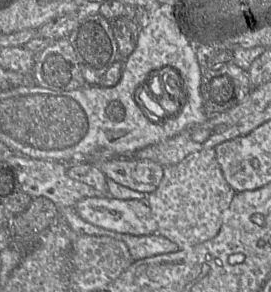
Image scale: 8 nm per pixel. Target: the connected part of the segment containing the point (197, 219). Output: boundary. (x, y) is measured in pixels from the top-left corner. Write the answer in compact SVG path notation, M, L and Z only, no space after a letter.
M210 148L191 153L176 165L165 166L158 187L147 194L145 202L157 223L157 233L174 242L179 249L183 249L210 240L218 234L223 215L235 193L224 178L215 148Z

